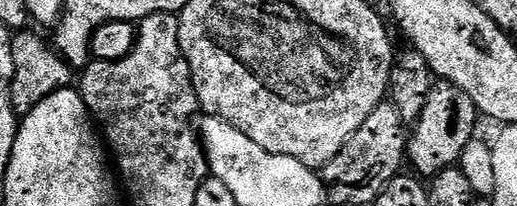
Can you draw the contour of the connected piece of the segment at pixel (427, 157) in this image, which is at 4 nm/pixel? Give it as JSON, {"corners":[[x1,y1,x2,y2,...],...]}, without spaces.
{"corners":[[439,79,431,86,425,107,409,133,407,155,409,165,420,178,430,179,435,174,452,168,466,145,476,136,475,124,481,121,479,108,453,83]]}

